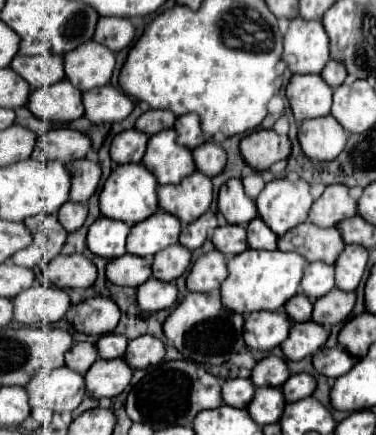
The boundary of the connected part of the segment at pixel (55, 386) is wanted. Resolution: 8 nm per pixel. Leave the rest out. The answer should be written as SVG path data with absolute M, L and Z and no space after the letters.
M69 367L53 369L45 379L31 377L31 383L27 383L25 389L33 409L47 407L55 413L73 411L87 395L83 375L71 371Z

